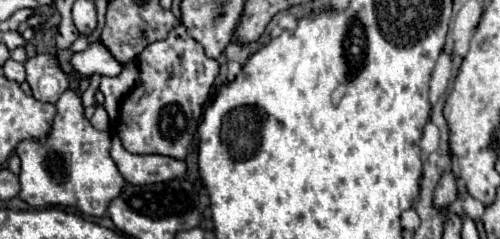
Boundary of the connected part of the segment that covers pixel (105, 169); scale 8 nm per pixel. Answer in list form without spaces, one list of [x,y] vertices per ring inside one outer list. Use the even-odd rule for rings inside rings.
[[[66,90],[60,96],[56,108],[58,114],[44,142],[30,138],[16,146],[16,152],[22,160],[18,196],[34,208],[66,206],[76,208],[86,216],[102,218],[110,200],[114,200],[124,186],[124,178],[110,156],[110,132],[100,132],[88,122],[82,100],[72,90]]]

